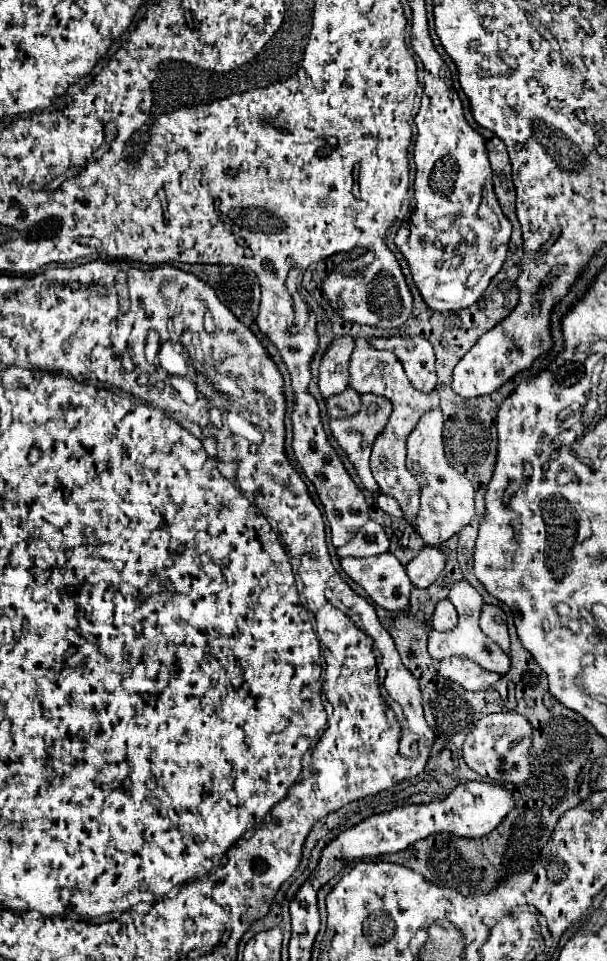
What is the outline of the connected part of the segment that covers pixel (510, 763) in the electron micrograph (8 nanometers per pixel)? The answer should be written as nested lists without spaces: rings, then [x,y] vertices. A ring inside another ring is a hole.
[[[490,714],[476,722],[470,740],[464,740],[464,762],[482,778],[494,782],[524,782],[530,776],[528,750],[532,742],[532,730],[526,718],[520,714]]]

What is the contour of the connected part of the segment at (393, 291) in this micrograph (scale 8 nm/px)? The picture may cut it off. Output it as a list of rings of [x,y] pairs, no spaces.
[[[388,246],[368,248],[356,260],[338,264],[328,274],[328,280],[324,280],[322,292],[342,320],[376,326],[376,328],[384,328],[384,330],[398,328],[406,322],[406,318],[412,312],[412,294],[406,286],[402,269],[398,266],[400,264],[398,264],[396,256],[388,250]]]

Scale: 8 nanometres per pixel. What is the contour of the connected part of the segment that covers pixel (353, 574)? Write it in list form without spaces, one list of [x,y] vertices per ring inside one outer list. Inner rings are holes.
[[[384,552],[380,556],[370,556],[370,558],[342,558],[340,564],[342,564],[342,570],[358,586],[362,586],[366,590],[366,594],[372,598],[374,604],[382,606],[384,610],[392,610],[392,612],[402,612],[404,608],[408,608],[412,582],[408,578],[404,566],[400,564],[400,560],[394,554]]]

